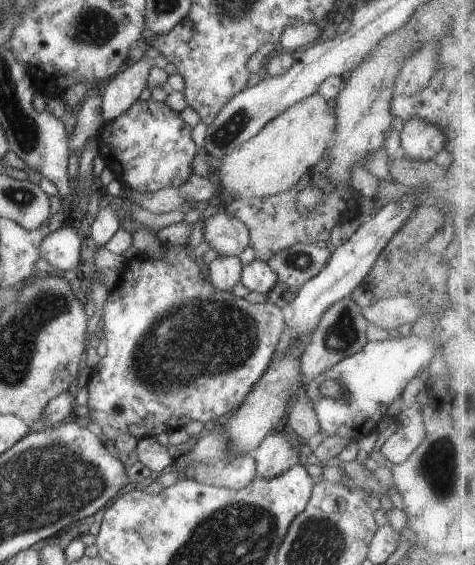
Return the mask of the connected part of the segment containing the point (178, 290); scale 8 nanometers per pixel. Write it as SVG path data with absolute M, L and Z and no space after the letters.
M188 243L168 245L167 247L161 246L161 248L163 248L161 259L140 256L134 252L129 253L125 265L120 269L118 281L114 288L109 291L106 304L103 306L104 334L102 339L107 344L107 352L96 366L90 368L90 382L88 382L86 388L89 396L87 402L88 414L94 420L88 428L102 442L108 441L104 442L106 445L114 444L120 434L128 434L138 441L144 437L156 438L162 432L168 434L170 431L178 430L178 428L182 428L194 420L200 420L205 424L210 420L216 421L220 416L236 410L271 363L272 356L280 347L280 342L286 330L287 324L284 322L282 310L274 303L268 300L262 303L250 303L247 299L235 297L231 291L218 290L209 281L208 277L204 276L200 264L196 261L194 250Z

